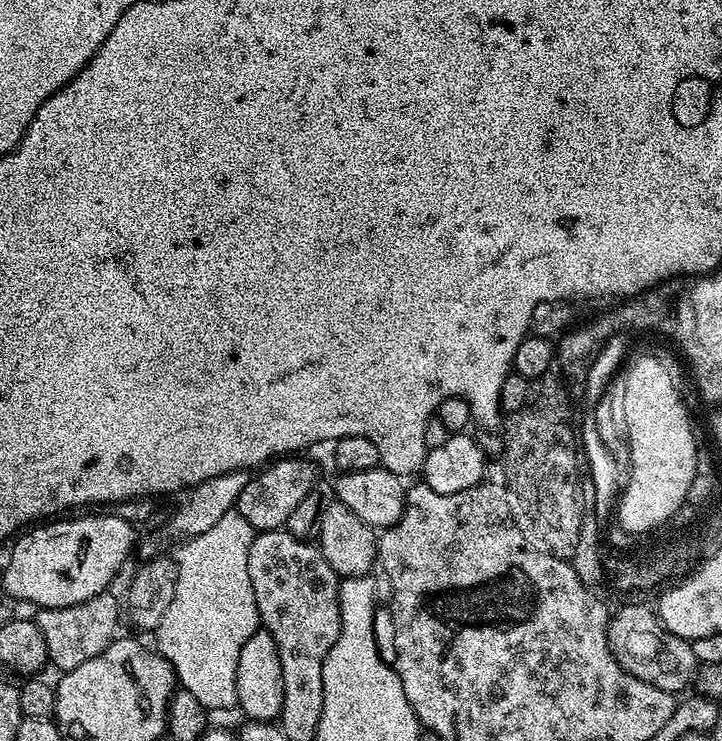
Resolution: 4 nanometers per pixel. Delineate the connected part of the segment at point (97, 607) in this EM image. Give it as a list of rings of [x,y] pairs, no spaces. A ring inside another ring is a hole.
[[[106,591],[81,604],[65,608],[42,608],[35,613],[38,630],[42,630],[42,638],[46,638],[51,667],[60,668],[61,673],[74,670],[74,666],[82,666],[82,662],[90,662],[90,658],[105,652],[109,644],[117,639],[116,627],[120,624],[120,616],[122,620],[122,604],[112,595],[111,591]]]

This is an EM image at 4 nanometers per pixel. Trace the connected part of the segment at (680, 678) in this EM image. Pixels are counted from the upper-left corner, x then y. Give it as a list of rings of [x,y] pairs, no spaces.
[[[628,604],[613,613],[608,625],[608,645],[612,656],[628,673],[672,695],[685,693],[695,681],[698,665],[691,641],[669,632],[659,615],[646,606]]]

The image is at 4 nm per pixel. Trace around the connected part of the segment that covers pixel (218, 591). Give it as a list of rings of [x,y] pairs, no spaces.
[[[235,510],[227,512],[210,530],[183,541],[174,552],[176,562],[176,589],[170,607],[154,633],[160,655],[172,663],[179,687],[194,694],[198,702],[209,710],[237,707],[236,675],[238,654],[242,646],[261,627],[258,606],[254,602],[254,586],[250,586],[250,570],[246,570],[246,558],[252,545],[254,529],[242,514]]]

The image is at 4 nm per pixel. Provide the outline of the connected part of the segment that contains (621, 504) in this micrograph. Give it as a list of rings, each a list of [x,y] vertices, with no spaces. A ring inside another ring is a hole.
[[[644,360],[644,364],[635,364],[628,368],[628,377],[624,380],[624,416],[628,419],[628,456],[632,459],[632,469],[627,469],[626,483],[618,496],[618,524],[625,533],[642,534],[652,532],[659,524],[671,521],[679,508],[686,503],[692,480],[696,477],[696,451],[698,441],[688,436],[688,424],[684,424],[684,412],[676,404],[676,392],[672,392],[672,380],[660,364]]]

